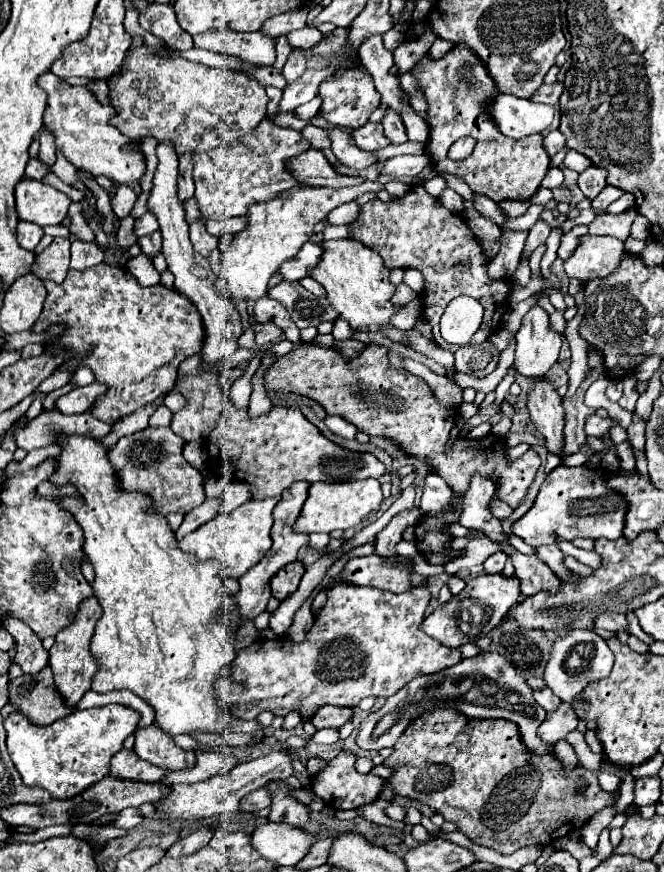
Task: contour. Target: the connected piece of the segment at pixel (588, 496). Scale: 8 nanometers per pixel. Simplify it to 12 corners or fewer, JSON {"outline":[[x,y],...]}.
{"outline":[[555,467],[513,525],[533,547],[623,537],[605,467]]}

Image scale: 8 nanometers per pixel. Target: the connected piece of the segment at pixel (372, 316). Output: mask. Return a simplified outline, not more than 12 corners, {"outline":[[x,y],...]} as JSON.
{"outline":[[321,241],[309,271],[353,329],[379,333],[397,311],[379,255]]}

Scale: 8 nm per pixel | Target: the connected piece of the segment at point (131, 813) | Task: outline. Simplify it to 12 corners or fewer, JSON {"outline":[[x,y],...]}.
{"outline":[[137,808],[118,812],[113,825],[130,830],[143,820]]}

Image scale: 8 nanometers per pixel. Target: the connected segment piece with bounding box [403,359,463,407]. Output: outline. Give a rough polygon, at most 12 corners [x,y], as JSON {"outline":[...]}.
{"outline":[[403,359],[403,369],[429,383],[435,397],[447,405],[461,405],[461,387],[425,365]]}

